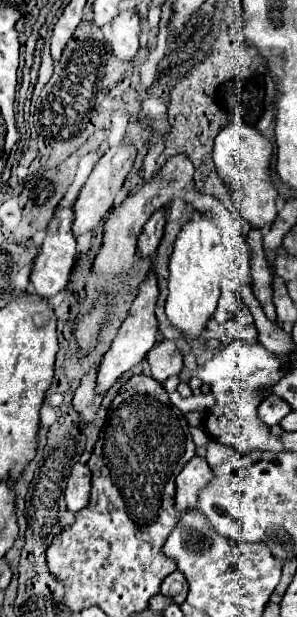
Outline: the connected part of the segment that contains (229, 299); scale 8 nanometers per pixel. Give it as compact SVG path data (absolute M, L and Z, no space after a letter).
M222 288L222 296L220 296L220 300L218 300L218 308L216 308L216 312L214 312L214 320L216 320L216 322L228 320L228 318L238 310L238 306L240 306L240 302L238 302L236 292L232 292L232 290L228 290L228 288Z

